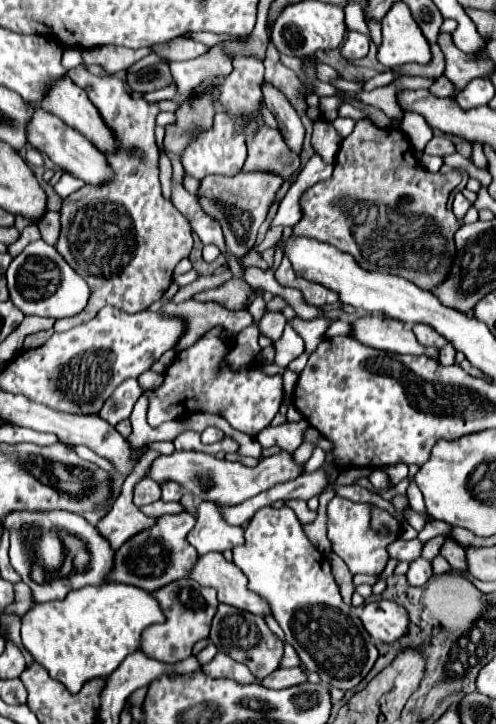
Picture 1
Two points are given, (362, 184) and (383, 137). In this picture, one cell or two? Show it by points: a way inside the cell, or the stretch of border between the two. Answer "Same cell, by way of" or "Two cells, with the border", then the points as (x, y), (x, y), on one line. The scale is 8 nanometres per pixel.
Same cell, by way of (364, 184)

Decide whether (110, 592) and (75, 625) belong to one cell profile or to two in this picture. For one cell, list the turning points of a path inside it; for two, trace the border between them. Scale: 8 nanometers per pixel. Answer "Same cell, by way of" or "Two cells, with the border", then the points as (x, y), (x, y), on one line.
Same cell, by way of (92, 609)

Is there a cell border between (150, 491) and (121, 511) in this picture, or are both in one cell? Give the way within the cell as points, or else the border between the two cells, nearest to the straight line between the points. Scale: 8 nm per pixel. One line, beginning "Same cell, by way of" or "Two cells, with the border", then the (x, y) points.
Two cells, with the border (140, 507), (134, 504), (133, 491), (135, 485), (140, 480), (142, 480), (142, 478)

